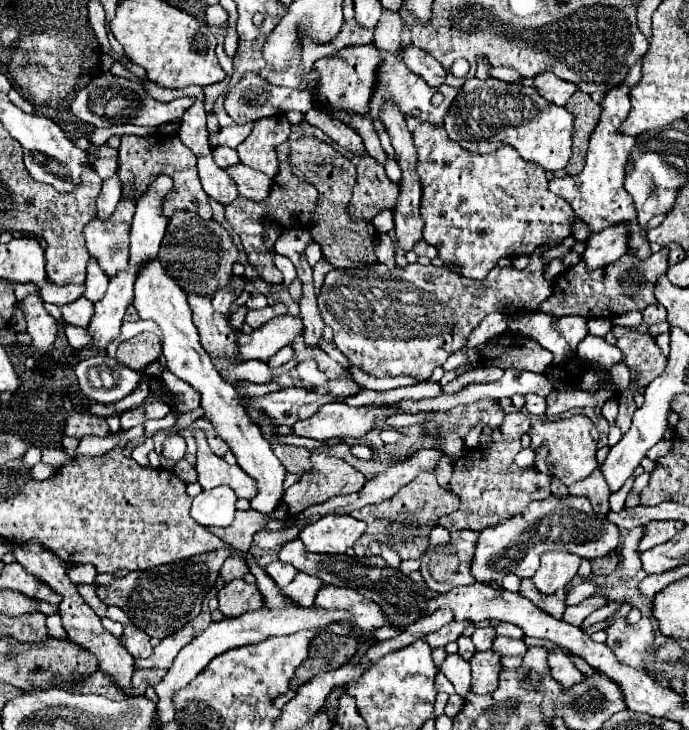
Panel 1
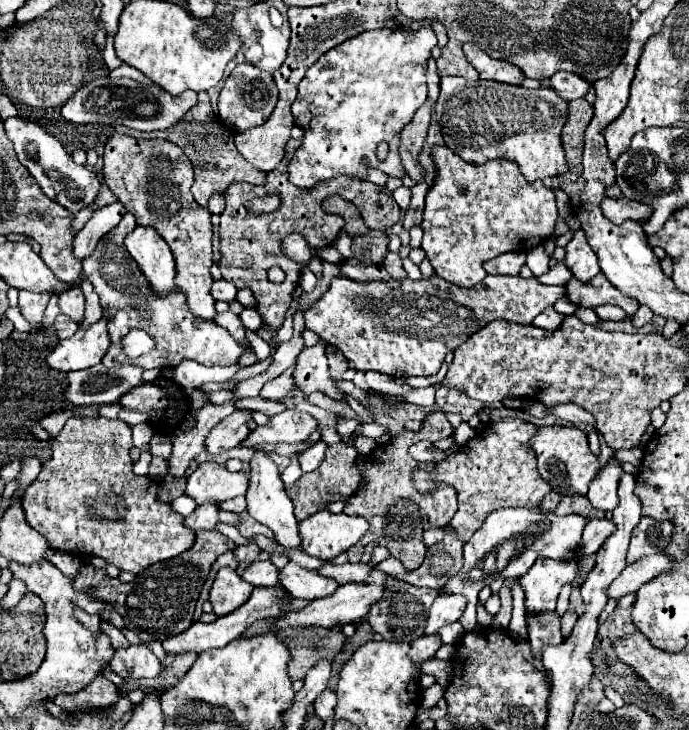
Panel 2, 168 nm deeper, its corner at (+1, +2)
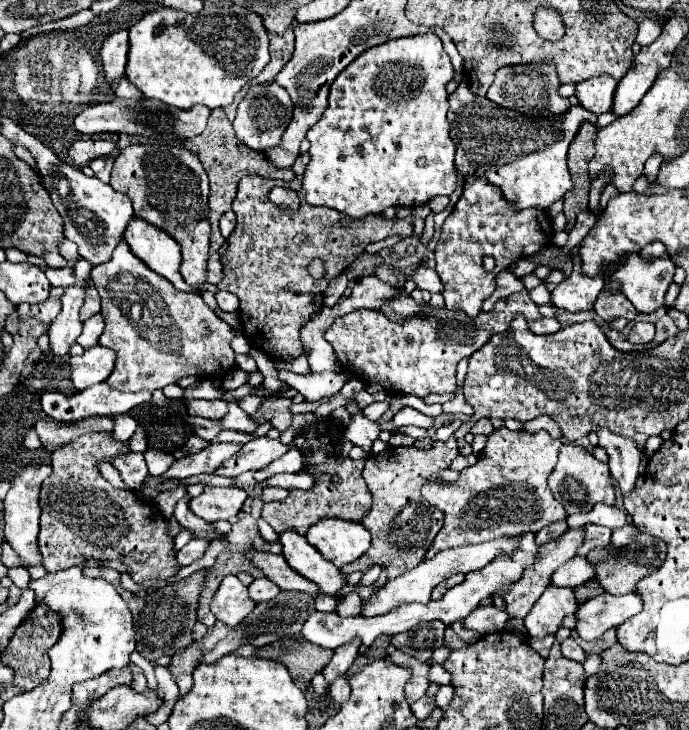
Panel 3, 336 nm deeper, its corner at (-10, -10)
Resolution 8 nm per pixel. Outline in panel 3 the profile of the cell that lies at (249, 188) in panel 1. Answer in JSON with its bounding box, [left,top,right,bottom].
[181,108,293,284]

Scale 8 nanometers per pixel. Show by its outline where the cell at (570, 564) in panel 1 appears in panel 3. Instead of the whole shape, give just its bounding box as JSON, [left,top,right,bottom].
[525,586,577,638]

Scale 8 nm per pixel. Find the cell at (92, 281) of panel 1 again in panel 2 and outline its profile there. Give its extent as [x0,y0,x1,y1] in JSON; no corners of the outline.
[80,276,102,326]

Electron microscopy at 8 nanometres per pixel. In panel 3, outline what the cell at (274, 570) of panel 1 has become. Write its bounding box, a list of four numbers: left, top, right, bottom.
[249,578,279,602]

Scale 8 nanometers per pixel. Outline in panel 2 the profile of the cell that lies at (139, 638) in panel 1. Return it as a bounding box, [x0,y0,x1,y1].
[108,646,160,678]

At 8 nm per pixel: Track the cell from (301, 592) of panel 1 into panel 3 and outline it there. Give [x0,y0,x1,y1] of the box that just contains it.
[258,518,279,542]

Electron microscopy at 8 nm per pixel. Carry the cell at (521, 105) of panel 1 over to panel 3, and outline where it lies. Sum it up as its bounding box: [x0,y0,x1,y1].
[449,82,598,210]

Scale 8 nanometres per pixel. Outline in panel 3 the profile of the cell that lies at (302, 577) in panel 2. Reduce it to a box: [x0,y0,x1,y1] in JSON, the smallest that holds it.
[251,552,323,598]

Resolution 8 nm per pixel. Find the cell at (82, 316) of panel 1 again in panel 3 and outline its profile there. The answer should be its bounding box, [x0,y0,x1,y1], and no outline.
[81,284,101,322]

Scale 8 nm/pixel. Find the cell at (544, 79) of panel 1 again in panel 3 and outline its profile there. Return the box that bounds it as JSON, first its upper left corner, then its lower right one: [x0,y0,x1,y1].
[575,76,617,114]

